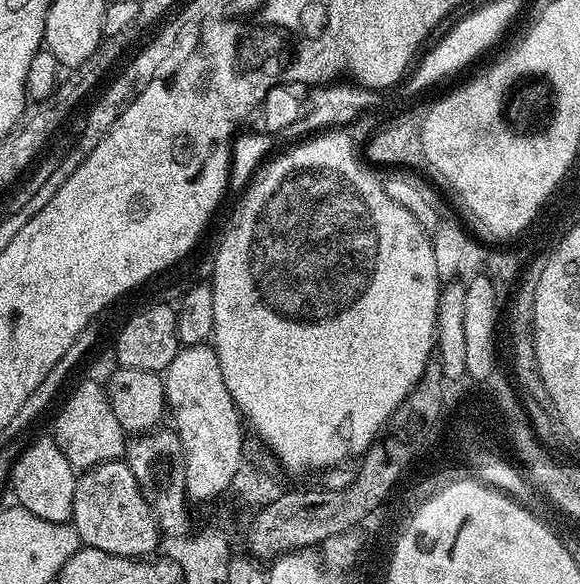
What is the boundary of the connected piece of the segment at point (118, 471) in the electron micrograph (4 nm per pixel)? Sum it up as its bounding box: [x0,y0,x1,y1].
[71,458,161,558]

